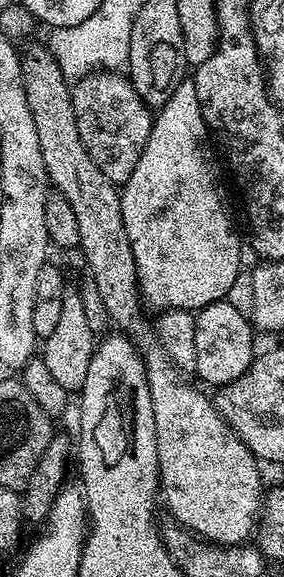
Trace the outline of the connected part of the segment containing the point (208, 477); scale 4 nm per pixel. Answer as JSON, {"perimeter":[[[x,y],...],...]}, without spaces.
{"perimeter":[[[29,45],[24,48],[21,55],[21,76],[23,77],[23,85],[27,93],[27,105],[31,105],[31,118],[35,120],[35,129],[39,133],[39,150],[43,152],[43,165],[45,172],[49,178],[52,190],[58,195],[67,197],[68,203],[71,205],[71,210],[75,212],[75,217],[79,221],[79,241],[81,246],[79,248],[80,254],[85,254],[85,263],[89,266],[88,278],[98,286],[99,294],[103,299],[103,306],[107,309],[109,314],[109,322],[118,332],[132,333],[137,344],[137,349],[142,361],[145,363],[145,385],[151,391],[151,409],[153,410],[153,441],[155,444],[155,471],[159,476],[159,491],[165,494],[165,503],[169,506],[169,511],[173,514],[172,522],[185,528],[186,531],[197,536],[198,539],[220,545],[223,547],[235,547],[246,542],[245,539],[254,534],[255,528],[259,523],[259,516],[261,514],[261,504],[263,502],[263,486],[261,487],[261,471],[259,468],[259,460],[249,452],[249,446],[241,440],[239,436],[231,429],[231,425],[227,425],[225,418],[217,412],[216,407],[213,406],[213,400],[207,394],[204,395],[200,391],[200,386],[192,387],[188,383],[186,376],[183,372],[175,366],[165,355],[163,348],[158,343],[158,338],[155,334],[154,328],[151,323],[141,316],[141,306],[143,300],[141,298],[141,288],[137,285],[137,266],[135,265],[135,257],[131,249],[131,241],[127,237],[127,229],[123,225],[123,209],[121,208],[121,192],[111,182],[107,181],[107,177],[103,177],[103,173],[99,173],[99,165],[95,165],[95,161],[91,161],[91,157],[87,153],[87,149],[83,145],[83,141],[79,137],[79,129],[75,125],[75,109],[73,108],[73,93],[71,90],[70,82],[65,78],[65,75],[59,69],[59,65],[55,61],[55,57],[50,53],[48,46],[41,45],[41,47],[33,47]]]}

